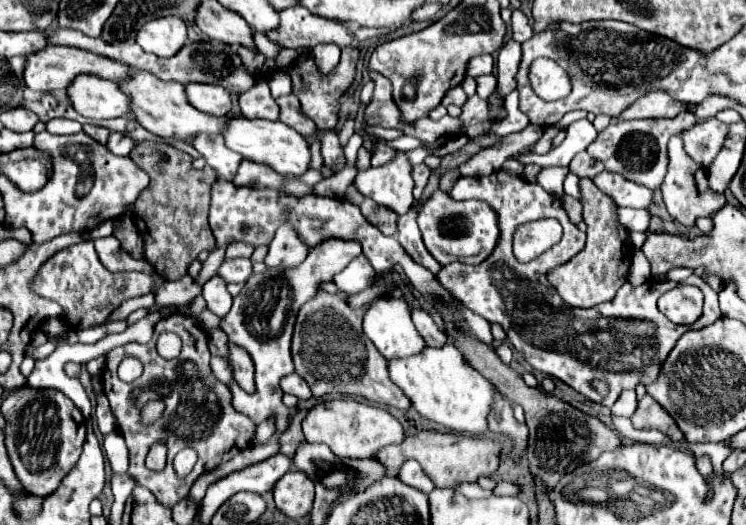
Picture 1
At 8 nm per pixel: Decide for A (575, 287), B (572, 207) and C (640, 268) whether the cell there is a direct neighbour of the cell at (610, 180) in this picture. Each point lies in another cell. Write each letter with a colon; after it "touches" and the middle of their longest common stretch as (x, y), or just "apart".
A: touches (604, 192)
B: apart
C: apart

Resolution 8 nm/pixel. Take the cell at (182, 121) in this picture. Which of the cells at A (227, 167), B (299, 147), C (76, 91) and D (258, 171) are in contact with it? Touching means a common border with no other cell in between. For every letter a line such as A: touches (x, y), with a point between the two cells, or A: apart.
A: touches (205, 133)
B: touches (227, 125)
C: touches (126, 95)
D: apart

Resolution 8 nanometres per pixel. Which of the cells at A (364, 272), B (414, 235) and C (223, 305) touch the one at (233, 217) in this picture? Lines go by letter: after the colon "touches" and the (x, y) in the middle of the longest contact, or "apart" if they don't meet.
A: touches (369, 262)
B: touches (412, 258)
C: touches (209, 279)

